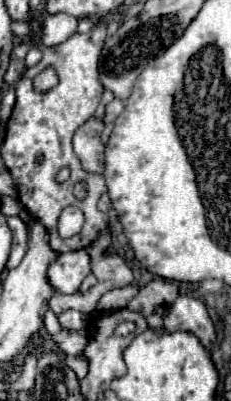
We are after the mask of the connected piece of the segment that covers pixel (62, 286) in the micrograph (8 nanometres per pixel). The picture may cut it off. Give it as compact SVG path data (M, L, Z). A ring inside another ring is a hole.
M85 249L59 253L55 261L51 261L47 269L47 277L51 287L63 295L74 294L79 291L83 279L91 273L89 255Z

